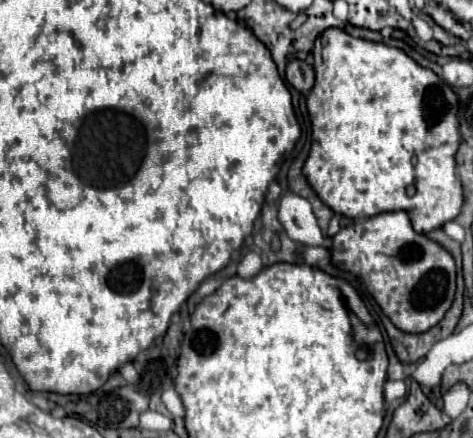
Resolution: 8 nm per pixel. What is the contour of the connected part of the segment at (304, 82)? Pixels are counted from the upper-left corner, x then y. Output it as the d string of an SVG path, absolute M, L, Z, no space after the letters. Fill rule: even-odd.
M290 60L286 66L286 80L302 94L306 94L308 90L312 90L314 86L314 72L310 70L310 66L306 66L300 60Z

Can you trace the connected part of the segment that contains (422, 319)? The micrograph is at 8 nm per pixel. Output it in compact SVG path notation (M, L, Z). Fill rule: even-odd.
M384 212L354 220L332 238L330 254L336 268L358 272L382 312L404 332L418 334L430 330L452 306L456 264L438 242L414 232L406 212Z

